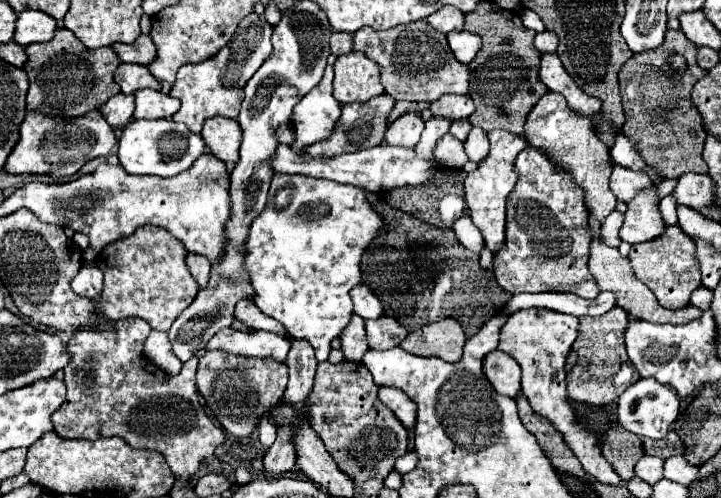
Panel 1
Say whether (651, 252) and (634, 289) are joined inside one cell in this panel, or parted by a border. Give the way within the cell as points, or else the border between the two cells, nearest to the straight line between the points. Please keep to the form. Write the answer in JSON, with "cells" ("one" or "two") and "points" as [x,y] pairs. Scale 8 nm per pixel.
{"cells":"two","points":[[628,257],[638,280],[641,280],[650,288],[664,308],[679,310],[690,305]]}

